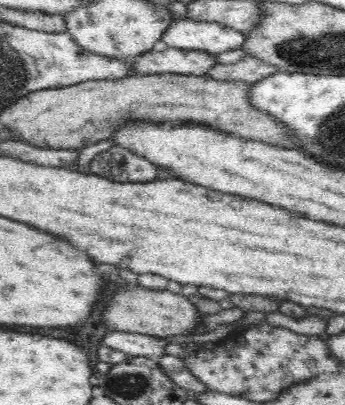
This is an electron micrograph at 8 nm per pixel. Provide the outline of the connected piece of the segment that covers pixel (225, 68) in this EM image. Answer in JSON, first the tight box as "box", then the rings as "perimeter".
{"box":[204,57,278,85],"perimeter":[[[244,57],[242,61],[232,65],[214,64],[204,77],[217,83],[244,83],[252,85],[276,73],[278,69],[256,59]]]}

